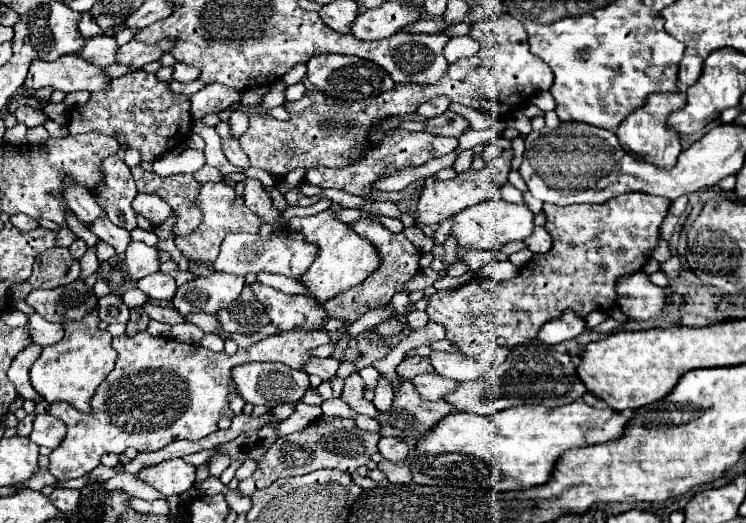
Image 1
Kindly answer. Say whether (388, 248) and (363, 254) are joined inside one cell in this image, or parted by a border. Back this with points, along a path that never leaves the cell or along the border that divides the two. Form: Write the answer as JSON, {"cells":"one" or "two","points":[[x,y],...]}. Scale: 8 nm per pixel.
{"cells":"two","points":[[363,282],[381,266],[382,259],[375,245],[368,239],[361,237],[353,229]]}

